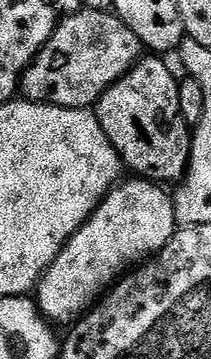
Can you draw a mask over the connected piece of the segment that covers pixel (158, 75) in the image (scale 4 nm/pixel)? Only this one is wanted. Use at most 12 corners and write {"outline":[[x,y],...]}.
{"outline":[[140,58],[93,110],[128,172],[175,185],[180,80]]}

